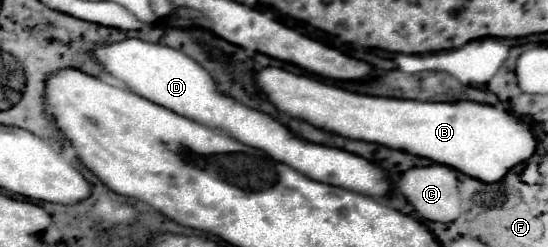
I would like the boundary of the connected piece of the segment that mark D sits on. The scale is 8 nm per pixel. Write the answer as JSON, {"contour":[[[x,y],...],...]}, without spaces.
{"contour":[[[127,38],[111,46],[95,48],[95,58],[105,68],[105,72],[123,80],[131,92],[179,116],[205,124],[209,128],[223,128],[235,140],[247,146],[255,146],[257,150],[263,150],[267,156],[299,170],[301,174],[307,174],[309,178],[315,178],[319,182],[327,182],[333,186],[341,186],[347,190],[355,190],[367,196],[377,196],[377,198],[383,198],[391,188],[385,172],[377,164],[339,148],[327,148],[327,146],[303,142],[297,136],[293,136],[289,128],[281,124],[279,120],[259,110],[247,108],[229,96],[219,94],[213,76],[181,50],[175,50],[163,44],[151,44],[137,38]]]}

